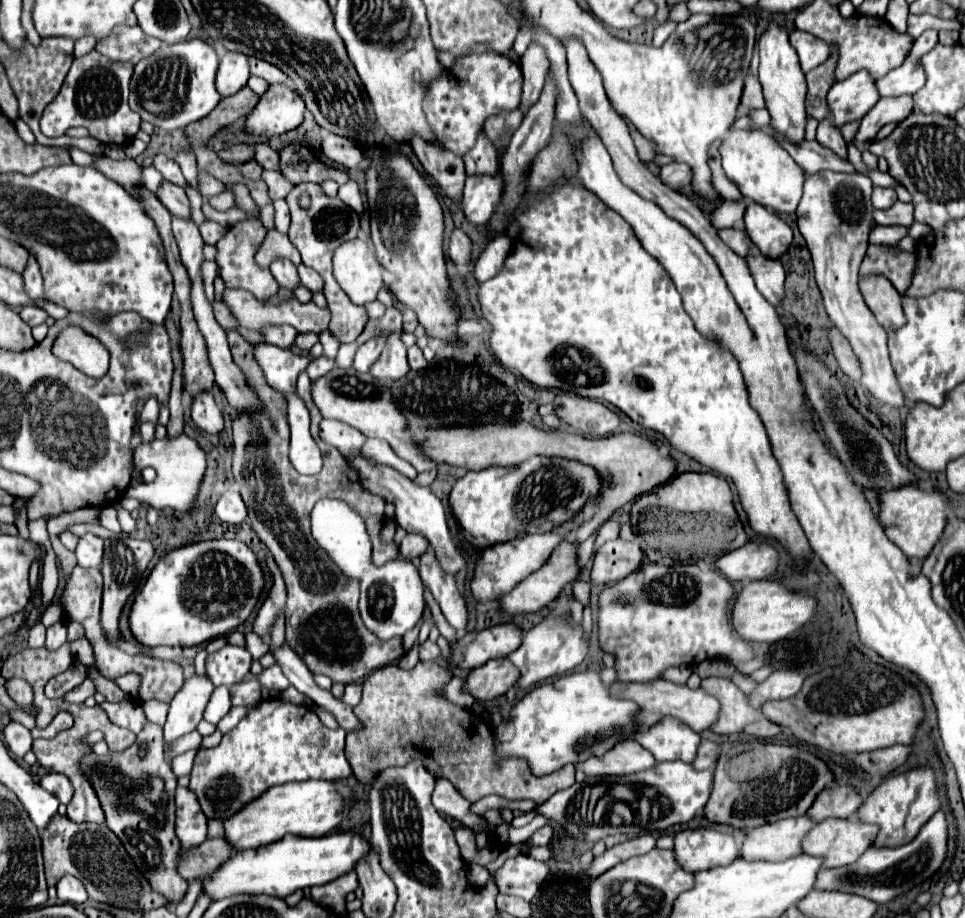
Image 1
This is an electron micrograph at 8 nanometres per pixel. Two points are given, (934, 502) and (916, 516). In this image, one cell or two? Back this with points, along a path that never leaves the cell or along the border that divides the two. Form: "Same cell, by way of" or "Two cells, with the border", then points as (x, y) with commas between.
Same cell, by way of (926, 513)

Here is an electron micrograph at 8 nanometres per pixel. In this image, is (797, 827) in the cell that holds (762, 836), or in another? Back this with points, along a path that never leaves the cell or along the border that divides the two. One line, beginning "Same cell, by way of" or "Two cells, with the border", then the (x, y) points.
Same cell, by way of (781, 833)

